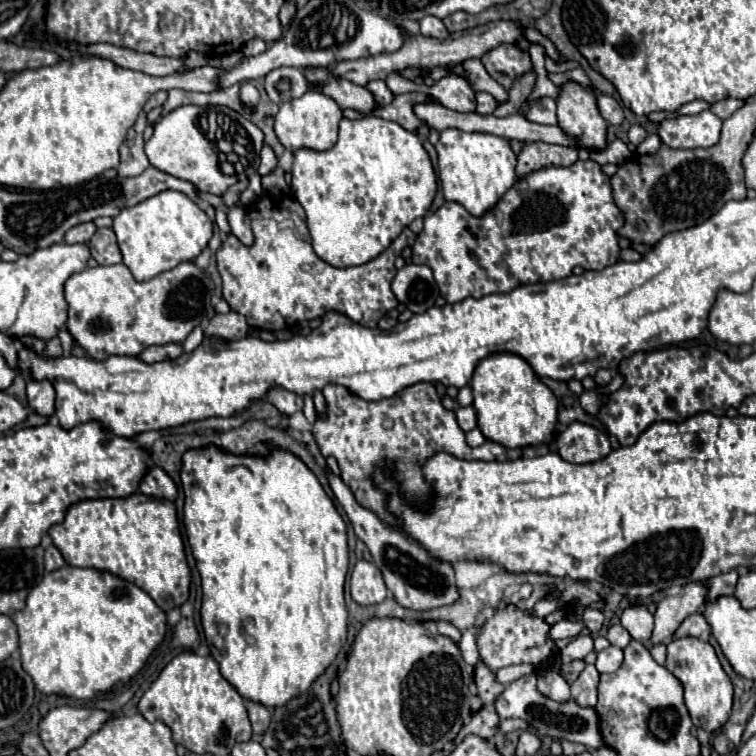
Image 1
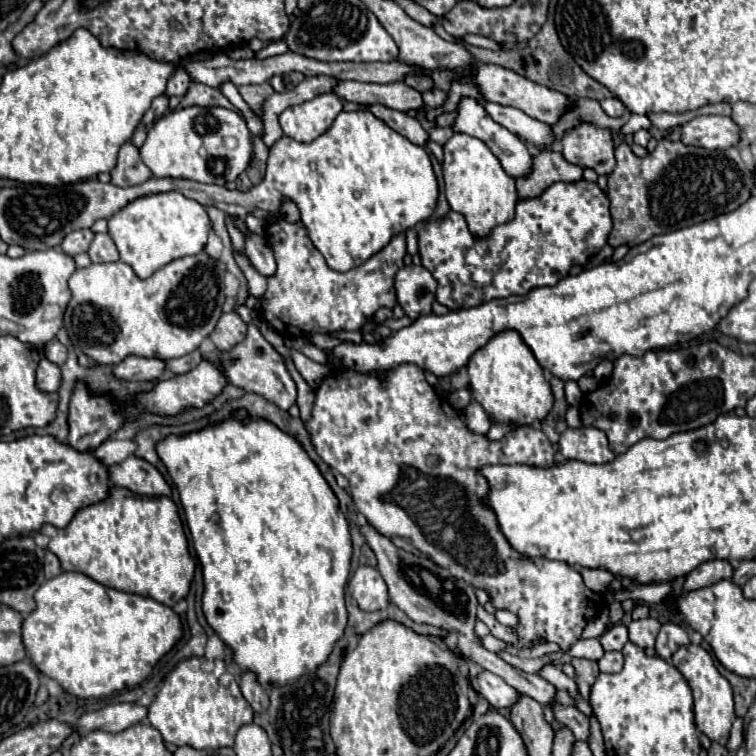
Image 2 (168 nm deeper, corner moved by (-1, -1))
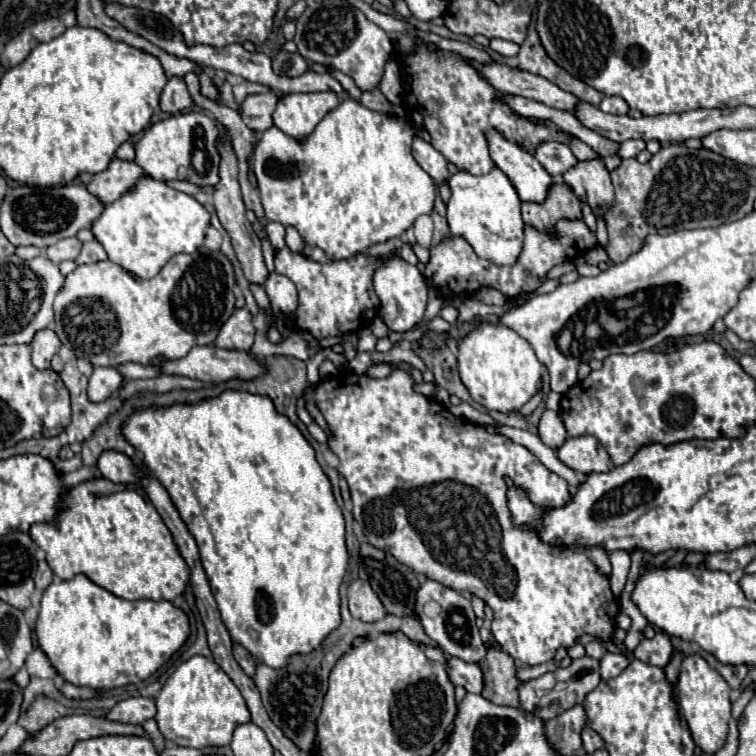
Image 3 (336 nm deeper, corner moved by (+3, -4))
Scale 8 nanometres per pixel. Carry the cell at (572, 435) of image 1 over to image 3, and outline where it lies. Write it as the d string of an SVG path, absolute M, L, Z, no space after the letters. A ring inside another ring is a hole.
M593 435L569 437L559 449L557 457L573 471L587 475L591 471L609 471L613 467L609 453Z

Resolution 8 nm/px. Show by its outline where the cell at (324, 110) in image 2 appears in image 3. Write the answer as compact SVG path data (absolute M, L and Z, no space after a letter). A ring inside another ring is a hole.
M333 91L289 93L277 103L273 123L285 135L303 141L307 135L313 133L317 123L339 103L341 99Z

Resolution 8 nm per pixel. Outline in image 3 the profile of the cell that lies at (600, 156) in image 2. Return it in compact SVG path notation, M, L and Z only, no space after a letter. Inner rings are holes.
M603 159L577 161L569 171L563 173L563 181L571 183L575 195L587 201L591 209L607 209L613 203L613 183Z

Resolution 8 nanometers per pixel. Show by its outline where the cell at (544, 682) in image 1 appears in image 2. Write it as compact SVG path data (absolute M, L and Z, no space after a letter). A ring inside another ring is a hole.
M371 524L361 526L363 536L367 538L367 544L371 546L371 550L377 556L379 562L379 572L389 588L389 600L399 606L411 620L419 622L419 624L431 624L437 628L447 630L449 634L457 636L457 648L461 652L461 656L469 658L471 662L479 664L483 670L489 670L497 676L501 676L507 684L511 684L515 690L535 698L539 704L553 706L555 718L571 728L571 732L575 734L577 740L587 742L589 740L589 718L585 714L581 714L575 706L561 706L561 704L553 704L553 696L555 696L555 686L549 684L545 678L537 676L537 674L525 674L519 668L509 666L505 660L501 660L495 652L489 652L487 648L481 646L481 638L475 634L475 624L477 624L477 598L475 592L469 584L465 584L459 578L453 578L451 572L447 572L445 568L435 566L429 558L421 558L415 556L411 552L399 550L397 546L393 546L393 542L385 536L381 536Z

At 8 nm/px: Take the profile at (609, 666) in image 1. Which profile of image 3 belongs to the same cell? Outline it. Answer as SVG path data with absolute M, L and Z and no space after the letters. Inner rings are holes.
M607 653L601 659L601 677L603 679L611 679L611 677L619 675L627 665L629 665L629 659L627 657L617 655L617 653Z

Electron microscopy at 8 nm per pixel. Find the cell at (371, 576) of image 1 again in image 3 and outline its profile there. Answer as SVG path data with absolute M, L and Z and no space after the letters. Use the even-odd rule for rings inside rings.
M355 579L349 589L347 589L347 597L349 597L349 611L353 617L373 623L379 621L387 615L383 603L379 601L377 593L371 589L371 585L363 579Z

